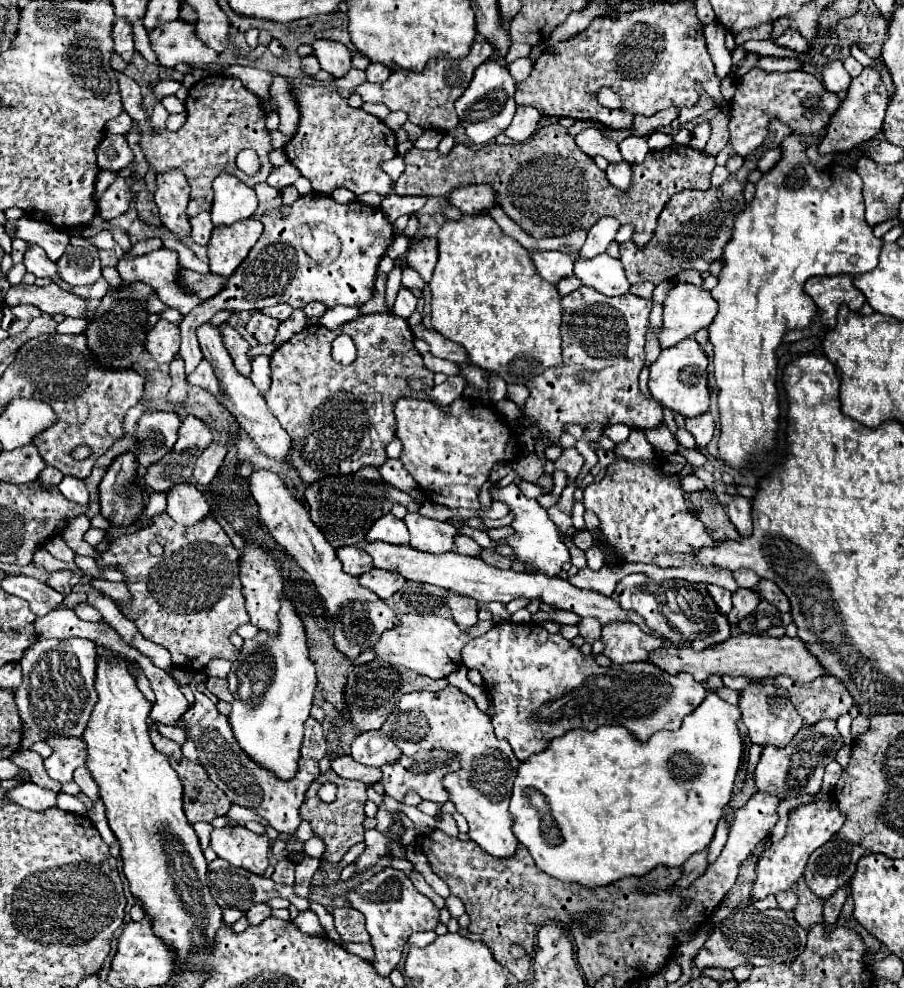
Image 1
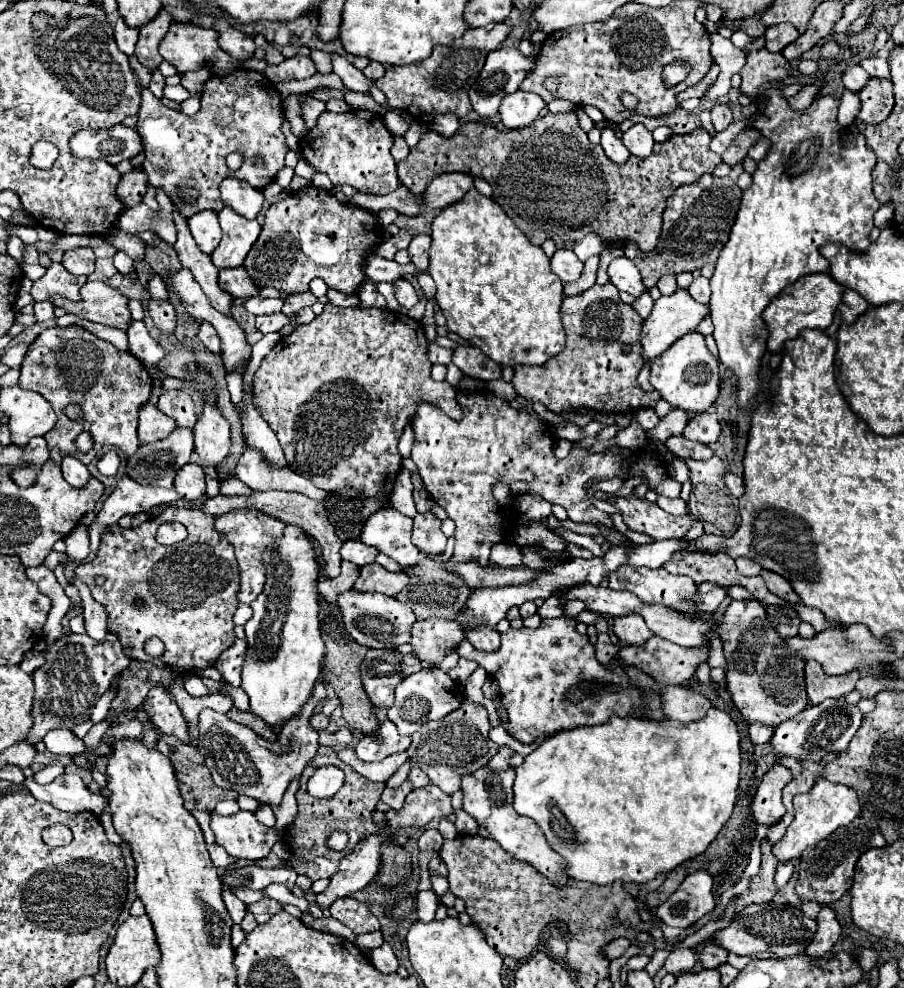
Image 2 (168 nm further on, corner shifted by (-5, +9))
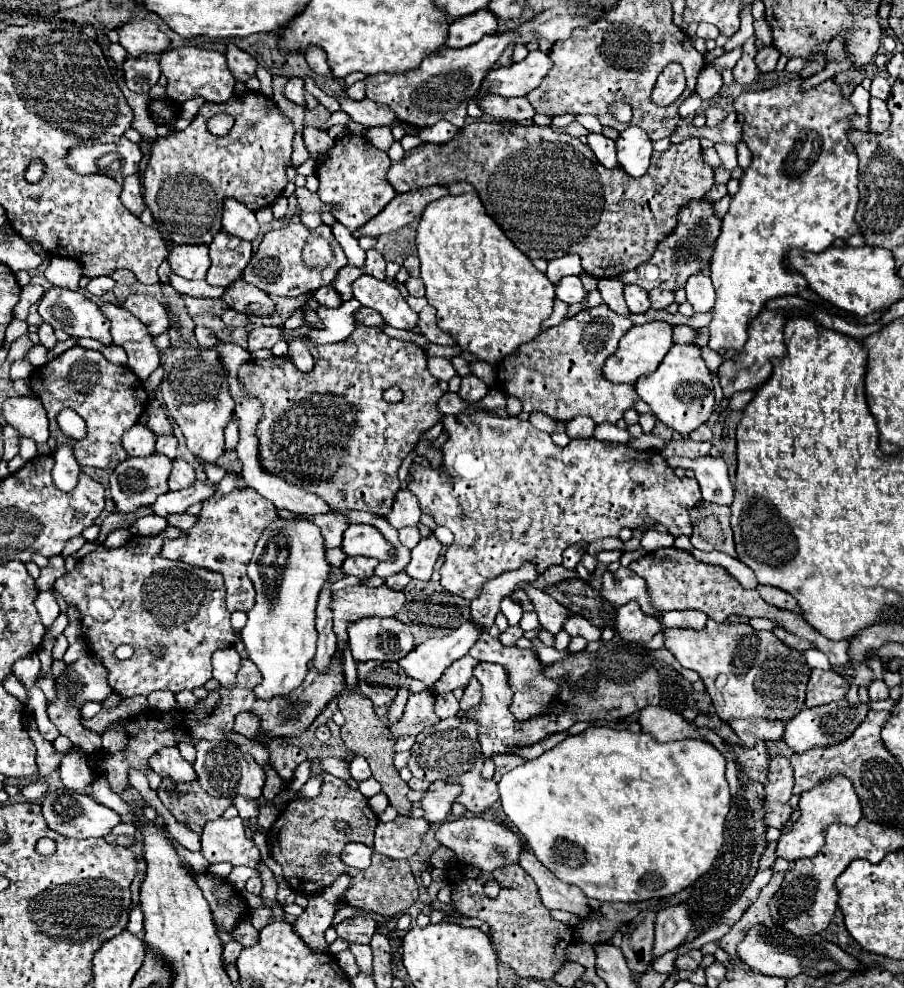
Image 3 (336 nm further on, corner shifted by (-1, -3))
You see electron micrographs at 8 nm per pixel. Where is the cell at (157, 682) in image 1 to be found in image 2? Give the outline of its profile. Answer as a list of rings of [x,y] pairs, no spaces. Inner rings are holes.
[[[165,685],[153,687],[143,705],[147,709],[149,719],[157,725],[157,729],[163,735],[175,735],[181,741],[189,743],[187,723],[185,723],[185,719],[181,715],[181,709],[179,709],[175,697],[171,695],[169,687],[165,687]]]

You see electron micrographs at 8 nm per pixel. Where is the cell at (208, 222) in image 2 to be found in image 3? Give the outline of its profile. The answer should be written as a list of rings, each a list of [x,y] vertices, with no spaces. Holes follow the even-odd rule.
[[[177,245],[169,253],[169,267],[183,279],[205,279],[209,269],[207,245]]]

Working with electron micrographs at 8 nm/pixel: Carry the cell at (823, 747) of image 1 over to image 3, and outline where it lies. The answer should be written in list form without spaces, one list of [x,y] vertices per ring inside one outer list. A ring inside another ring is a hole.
[[[847,699],[841,701],[833,701],[821,707],[811,707],[811,709],[803,709],[797,717],[793,717],[787,727],[785,727],[785,743],[795,751],[795,753],[803,753],[803,749],[809,749],[813,745],[837,745],[841,741],[845,741],[867,717],[867,703],[857,703],[851,705]]]

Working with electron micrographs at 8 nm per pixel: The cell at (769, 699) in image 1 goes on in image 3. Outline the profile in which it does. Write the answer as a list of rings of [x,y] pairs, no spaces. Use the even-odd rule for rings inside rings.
[[[707,621],[707,625],[701,631],[695,629],[665,629],[665,647],[677,657],[681,667],[691,669],[699,673],[701,681],[707,687],[707,693],[711,695],[713,707],[717,715],[727,719],[793,719],[801,709],[805,701],[805,687],[809,681],[809,665],[801,651],[795,651],[781,643],[771,631],[757,631],[749,623],[715,623]]]

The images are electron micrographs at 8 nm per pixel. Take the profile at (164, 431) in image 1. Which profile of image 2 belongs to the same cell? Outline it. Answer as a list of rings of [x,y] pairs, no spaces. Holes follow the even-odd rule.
[[[147,403],[139,409],[139,441],[141,445],[149,445],[165,439],[175,429],[175,421],[159,411],[155,405]]]

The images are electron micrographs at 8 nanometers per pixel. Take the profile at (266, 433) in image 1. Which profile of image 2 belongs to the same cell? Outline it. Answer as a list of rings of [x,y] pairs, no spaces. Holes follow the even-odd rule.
[[[203,323],[203,325],[199,327],[197,337],[199,337],[199,341],[201,341],[213,355],[219,355],[219,357],[221,357],[221,341],[219,341],[217,331],[213,329],[213,325]]]

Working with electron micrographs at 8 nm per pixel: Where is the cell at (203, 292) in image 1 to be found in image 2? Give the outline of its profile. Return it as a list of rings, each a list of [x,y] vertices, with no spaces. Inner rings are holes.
[[[245,267],[237,269],[221,269],[219,271],[219,287],[233,297],[245,297],[245,295],[255,295],[259,289],[249,281],[249,275],[245,273]]]

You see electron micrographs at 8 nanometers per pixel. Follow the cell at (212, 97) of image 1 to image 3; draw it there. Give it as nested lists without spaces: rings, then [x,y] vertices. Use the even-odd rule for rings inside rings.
[[[247,93],[243,97],[233,97],[225,103],[205,103],[197,117],[185,131],[171,133],[165,139],[157,139],[151,145],[151,159],[143,173],[143,197],[153,213],[155,227],[173,245],[209,245],[213,237],[221,231],[221,205],[225,199],[233,197],[247,205],[251,211],[259,211],[275,203],[289,183],[285,169],[291,165],[291,139],[295,135],[293,123],[283,115],[273,99],[261,93]],[[217,113],[229,113],[235,119],[233,129],[225,137],[215,137],[207,131],[205,121]]]

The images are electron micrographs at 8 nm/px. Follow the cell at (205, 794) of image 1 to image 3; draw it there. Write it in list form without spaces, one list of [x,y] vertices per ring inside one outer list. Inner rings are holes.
[[[191,781],[191,785],[177,785],[177,789],[173,789],[173,785],[161,783],[157,795],[175,819],[185,823],[195,833],[201,833],[207,821],[221,817],[223,811],[233,805],[231,799],[211,797],[197,781]]]

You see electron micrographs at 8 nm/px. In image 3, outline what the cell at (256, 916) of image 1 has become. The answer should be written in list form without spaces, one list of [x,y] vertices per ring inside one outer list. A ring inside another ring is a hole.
[[[229,941],[229,943],[225,943],[223,945],[223,955],[221,955],[221,961],[223,961],[223,965],[231,965],[231,963],[235,963],[237,961],[237,957],[239,957],[239,953],[241,953],[241,943],[237,943],[237,941]]]

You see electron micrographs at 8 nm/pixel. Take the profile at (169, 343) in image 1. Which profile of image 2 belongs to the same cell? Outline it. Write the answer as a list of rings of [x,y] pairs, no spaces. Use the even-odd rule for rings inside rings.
[[[151,301],[147,305],[147,311],[155,323],[155,327],[165,333],[165,335],[171,335],[175,333],[175,325],[177,325],[177,319],[175,319],[175,309],[171,303],[161,303],[161,301]]]

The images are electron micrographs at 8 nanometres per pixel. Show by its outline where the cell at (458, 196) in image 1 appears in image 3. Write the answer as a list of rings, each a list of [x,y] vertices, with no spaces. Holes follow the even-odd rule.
[[[433,185],[433,187],[395,195],[393,201],[381,213],[377,213],[377,217],[373,217],[371,221],[367,221],[359,229],[355,229],[353,237],[355,239],[361,239],[365,235],[379,237],[379,235],[397,231],[397,229],[409,225],[411,221],[415,221],[423,213],[425,205],[439,199],[441,195],[447,195],[447,189],[441,185]]]

